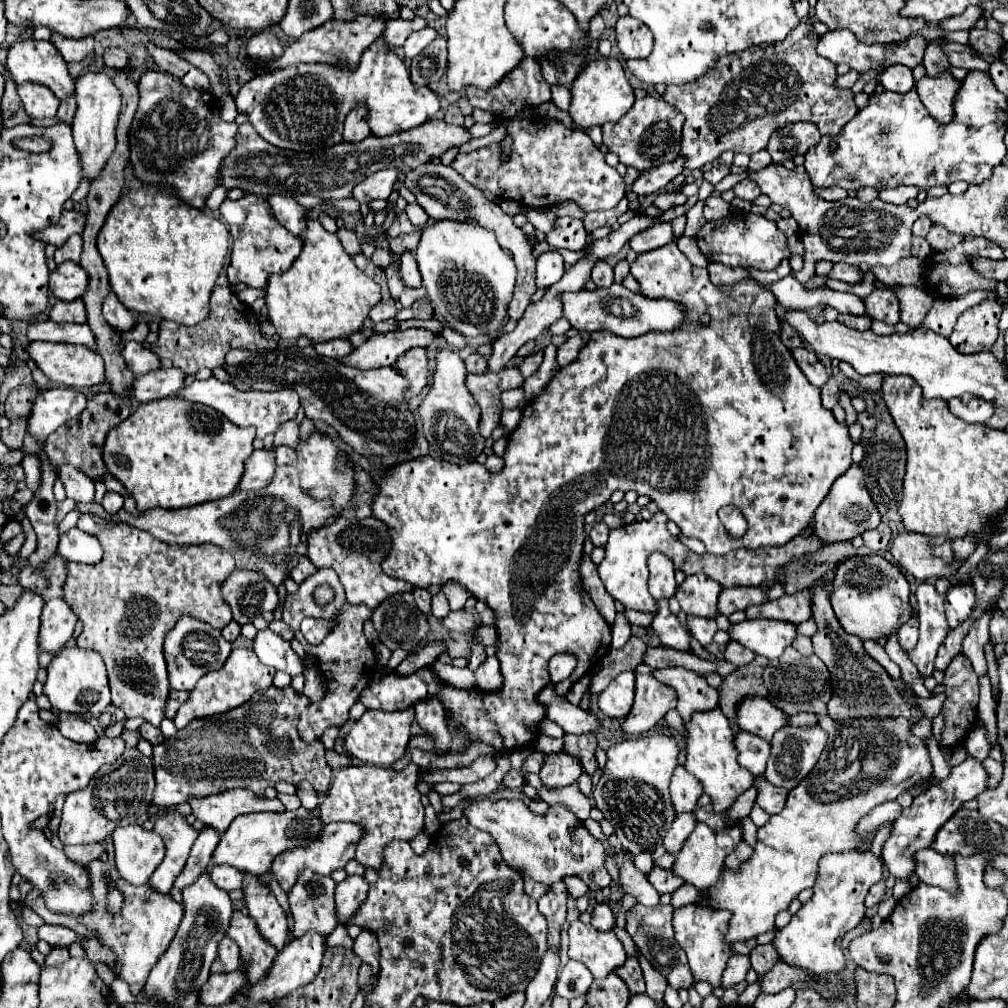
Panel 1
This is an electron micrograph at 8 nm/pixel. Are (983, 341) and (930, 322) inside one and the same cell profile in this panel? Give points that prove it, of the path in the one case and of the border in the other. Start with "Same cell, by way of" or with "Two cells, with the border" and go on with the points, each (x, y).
Two cells, with the border (949, 338), (959, 317), (967, 309), (986, 300), (995, 300)

